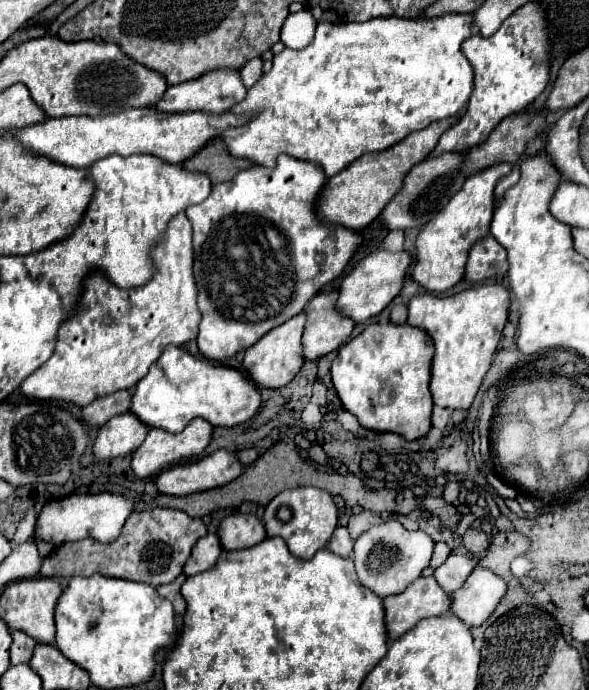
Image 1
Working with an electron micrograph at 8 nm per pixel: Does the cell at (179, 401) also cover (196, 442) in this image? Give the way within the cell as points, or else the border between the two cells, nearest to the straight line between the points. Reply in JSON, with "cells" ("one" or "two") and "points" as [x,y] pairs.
{"cells":"two","points":[[149,429],[163,429],[168,433],[178,434],[195,418],[202,418],[208,421],[213,428]]}

